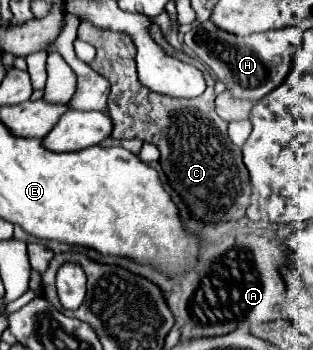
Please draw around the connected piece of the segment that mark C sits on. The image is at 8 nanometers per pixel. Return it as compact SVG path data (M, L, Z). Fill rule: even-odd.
M81 22L79 38L97 48L97 56L89 66L111 84L107 98L107 110L115 124L111 136L115 140L139 138L159 148L161 168L167 174L171 188L189 208L191 218L205 224L243 218L251 196L249 172L243 164L241 150L233 146L227 136L227 122L221 120L215 112L215 80L211 78L209 70L199 62L197 68L203 72L207 82L207 90L201 96L189 100L169 98L157 92L149 92L149 88L137 80L137 48L129 34L115 34L95 28L89 22Z

